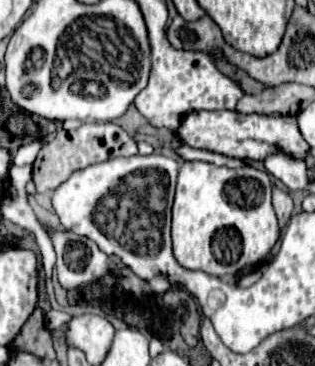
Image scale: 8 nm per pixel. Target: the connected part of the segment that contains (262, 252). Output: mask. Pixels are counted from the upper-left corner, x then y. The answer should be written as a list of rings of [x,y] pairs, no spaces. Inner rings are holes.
[[[186,161],[177,178],[177,192],[173,202],[173,254],[177,262],[191,270],[203,270],[213,276],[235,276],[245,266],[263,262],[279,240],[279,224],[271,206],[269,174],[253,166],[227,168],[209,162]],[[235,234],[241,238],[241,248],[235,248]]]

